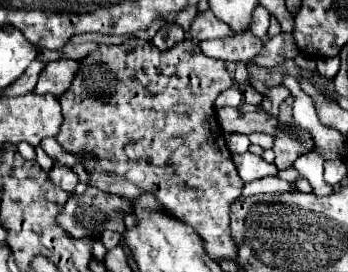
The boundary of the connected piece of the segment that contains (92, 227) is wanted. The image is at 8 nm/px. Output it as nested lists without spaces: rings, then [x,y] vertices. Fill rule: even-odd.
[[[87,189],[85,193],[91,193],[91,201],[89,201],[89,209],[85,209],[81,197],[71,195],[67,205],[59,211],[57,215],[57,223],[61,223],[61,227],[75,239],[83,239],[83,237],[99,237],[105,229],[123,233],[123,219],[115,213],[117,209],[129,211],[129,201],[121,199],[119,195],[105,195],[105,205],[103,205],[103,197],[101,191],[97,189]]]

